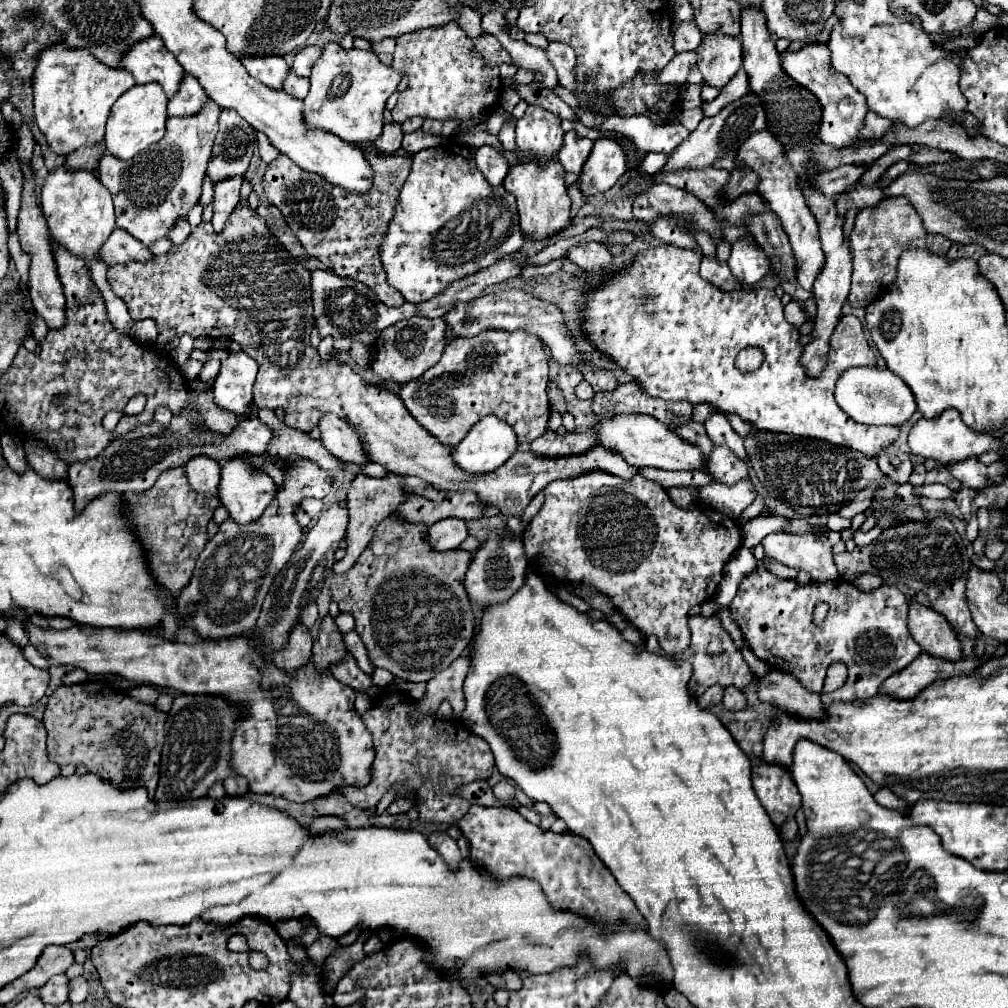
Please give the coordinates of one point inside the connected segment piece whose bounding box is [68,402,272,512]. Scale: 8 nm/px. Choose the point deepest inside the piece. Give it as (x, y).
(131, 463)

